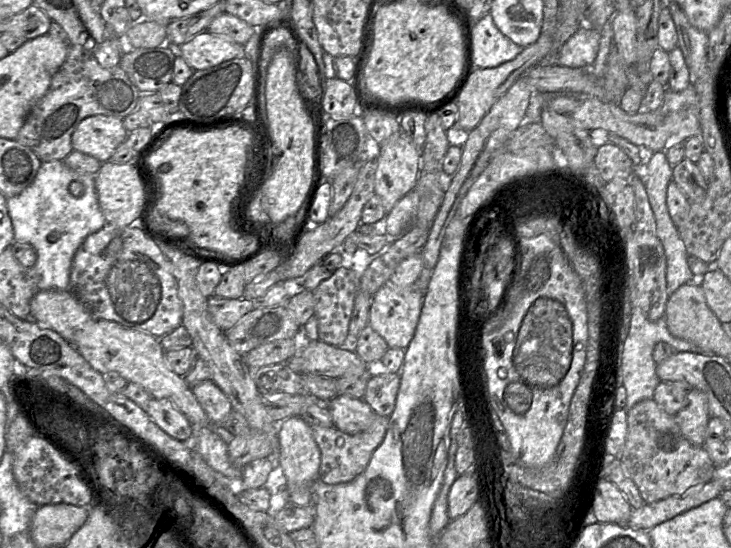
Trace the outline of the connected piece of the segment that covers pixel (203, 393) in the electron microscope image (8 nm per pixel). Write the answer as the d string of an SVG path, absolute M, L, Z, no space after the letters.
M212 380L195 385L191 388L191 391L212 425L221 424L233 410L229 399Z

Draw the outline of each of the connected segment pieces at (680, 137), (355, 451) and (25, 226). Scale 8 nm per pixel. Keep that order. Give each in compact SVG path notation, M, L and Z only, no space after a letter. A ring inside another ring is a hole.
M689 85L681 92L673 92L666 88L662 104L653 112L628 114L620 108L619 104L608 103L597 98L586 98L570 116L580 122L587 131L603 129L609 134L616 134L653 152L665 151L668 146L685 142L694 135L701 135L699 102L694 85Z
M375 415L371 426L360 433L351 435L334 427L311 426L313 437L319 446L321 463L318 478L326 484L350 482L367 467L372 454L383 442L389 425L389 417Z
M64 161L42 162L33 182L20 194L7 198L7 208L12 221L14 241L29 243L37 252L33 268L37 273L39 290L67 290L70 288L70 271L74 255L84 240L102 229L106 222L95 187L95 175L70 169ZM73 181L84 186L82 196L73 196L69 185ZM56 232L56 242L48 242L50 233Z

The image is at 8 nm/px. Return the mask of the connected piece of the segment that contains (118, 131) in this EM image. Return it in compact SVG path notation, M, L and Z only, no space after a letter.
M95 115L83 119L74 130L73 150L90 155L101 163L108 162L116 149L127 139L123 119Z

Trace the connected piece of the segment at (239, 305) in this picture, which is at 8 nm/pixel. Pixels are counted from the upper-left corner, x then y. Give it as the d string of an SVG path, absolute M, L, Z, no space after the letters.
M212 296L207 301L210 319L223 331L229 331L252 310L254 310L253 301L243 298L228 299Z

